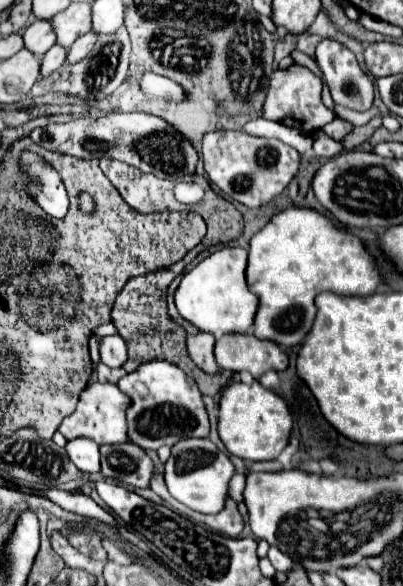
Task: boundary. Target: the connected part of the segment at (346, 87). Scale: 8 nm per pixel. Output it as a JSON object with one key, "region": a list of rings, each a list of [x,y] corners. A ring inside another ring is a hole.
{"region":[[[322,40],[316,46],[316,62],[318,62],[320,70],[324,72],[324,78],[328,82],[328,88],[330,88],[330,94],[332,94],[334,102],[344,104],[344,106],[348,106],[356,112],[366,112],[366,110],[372,108],[374,84],[368,78],[368,74],[360,68],[356,56],[346,46],[342,46],[336,40]]]}

